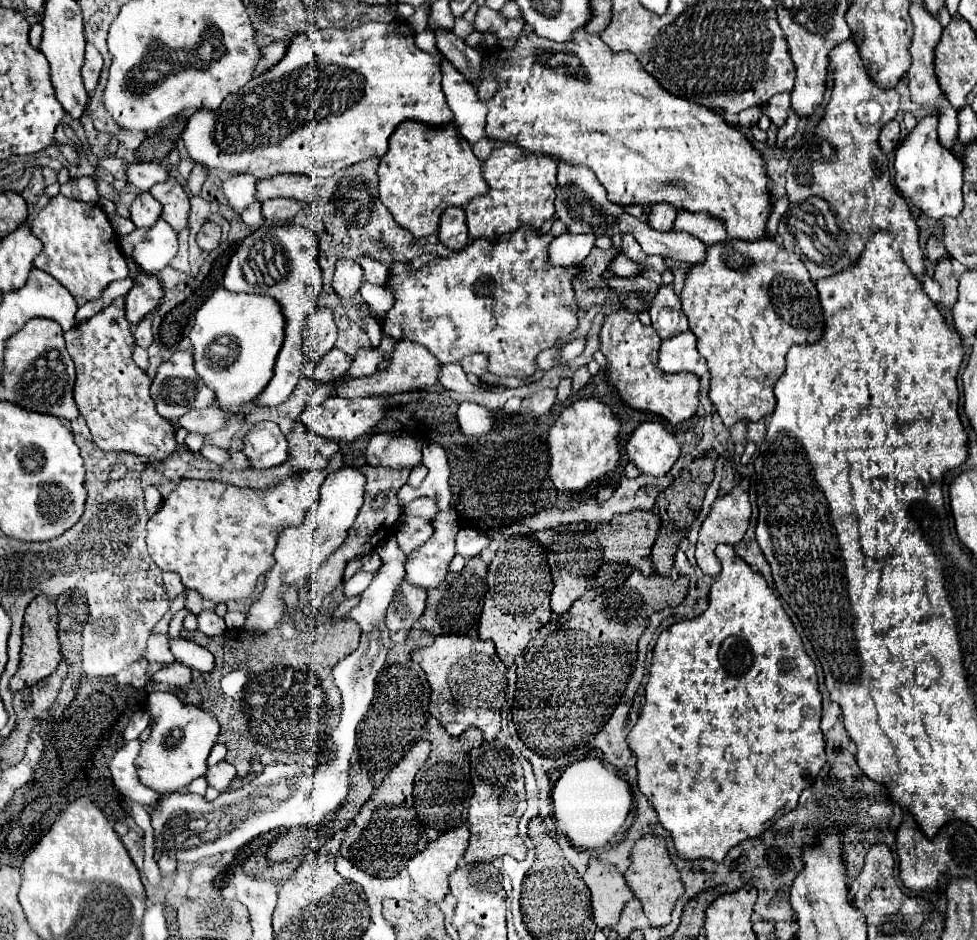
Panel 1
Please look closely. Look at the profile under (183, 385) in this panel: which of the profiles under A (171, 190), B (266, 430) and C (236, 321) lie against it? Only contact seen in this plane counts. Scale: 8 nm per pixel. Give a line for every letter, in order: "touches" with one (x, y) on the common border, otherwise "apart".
A: apart
B: apart
C: touches (202, 378)

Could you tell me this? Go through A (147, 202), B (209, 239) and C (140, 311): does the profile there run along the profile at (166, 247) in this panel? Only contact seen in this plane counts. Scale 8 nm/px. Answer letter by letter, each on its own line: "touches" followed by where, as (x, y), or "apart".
A: touches (148, 227)
B: apart
C: touches (141, 269)

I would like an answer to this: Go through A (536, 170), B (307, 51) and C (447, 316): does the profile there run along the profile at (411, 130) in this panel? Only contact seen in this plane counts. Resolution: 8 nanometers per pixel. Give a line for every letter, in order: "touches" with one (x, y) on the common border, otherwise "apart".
A: touches (473, 198)
B: touches (412, 120)
C: touches (463, 248)

